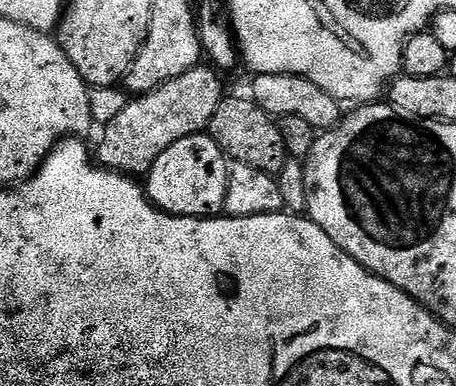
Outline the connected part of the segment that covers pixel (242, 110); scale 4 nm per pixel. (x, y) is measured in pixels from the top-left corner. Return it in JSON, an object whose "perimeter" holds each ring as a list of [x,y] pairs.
{"perimeter":[[[229,95],[222,99],[207,133],[215,139],[215,143],[219,143],[219,147],[230,162],[277,175],[287,160],[280,124],[263,112],[248,96]]]}

